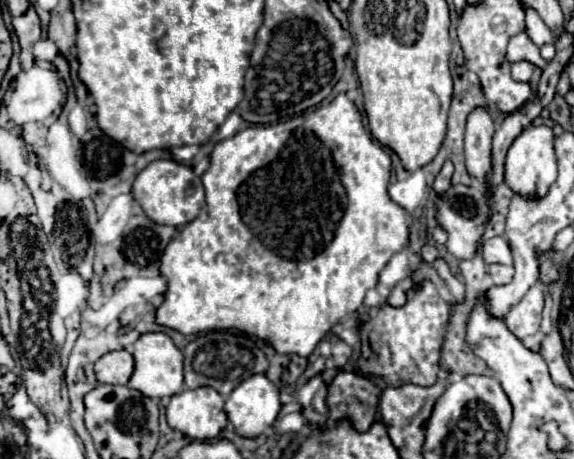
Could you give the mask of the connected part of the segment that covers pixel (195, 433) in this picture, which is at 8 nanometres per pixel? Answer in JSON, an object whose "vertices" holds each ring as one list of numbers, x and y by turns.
{"vertices":[[200,386,194,390,186,388,172,396,166,408,166,416,174,430,194,440,216,438,228,424,224,398,216,390,210,390,210,386]]}

